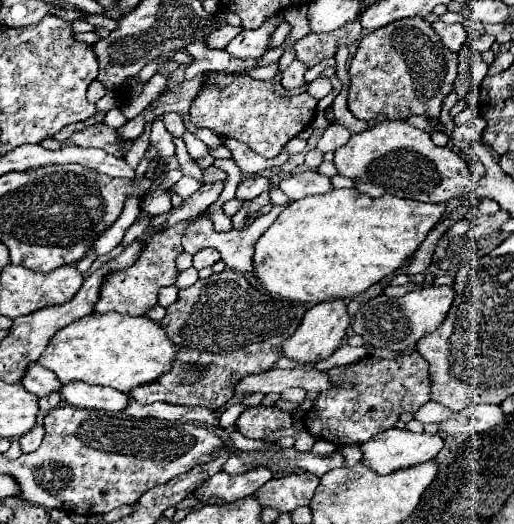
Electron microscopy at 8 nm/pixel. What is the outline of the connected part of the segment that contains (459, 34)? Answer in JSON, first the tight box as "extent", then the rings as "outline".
{"extent":[431,20,467,52],"outline":[[[441,20],[431,24],[433,30],[441,36],[441,42],[451,50],[451,52],[459,52],[465,38],[467,38],[467,30],[463,24],[445,24]]]}

